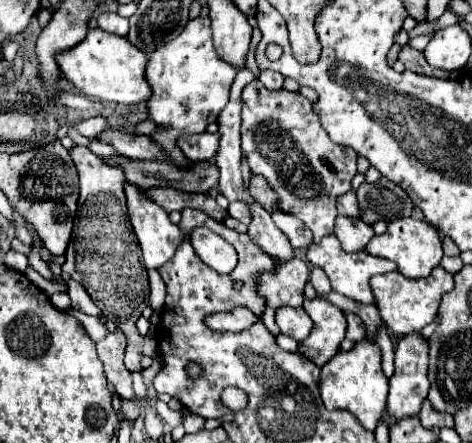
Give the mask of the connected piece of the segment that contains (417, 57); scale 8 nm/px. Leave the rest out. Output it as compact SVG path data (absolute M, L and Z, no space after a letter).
M404 45L402 51L398 53L398 61L404 63L404 67L408 71L414 71L414 73L424 73L424 75L432 75L432 77L442 77L442 79L448 79L448 77L456 77L456 73L450 73L450 71L436 71L434 67L428 65L428 61L424 59L422 51L410 47L410 45Z

